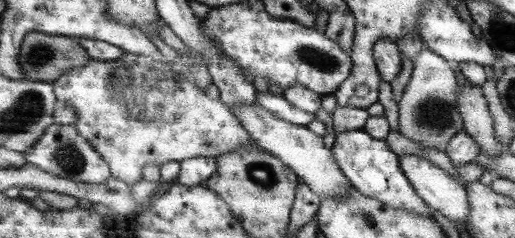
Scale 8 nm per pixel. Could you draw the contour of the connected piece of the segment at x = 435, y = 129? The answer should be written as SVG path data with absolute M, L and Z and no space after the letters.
M425 45L413 63L412 80L398 103L398 131L422 147L444 150L450 139L464 131L465 126L456 104L460 91L456 72L448 61Z

